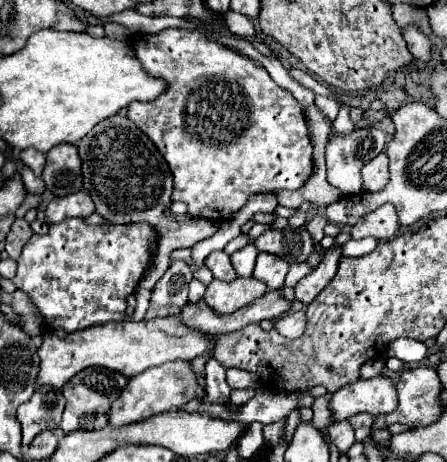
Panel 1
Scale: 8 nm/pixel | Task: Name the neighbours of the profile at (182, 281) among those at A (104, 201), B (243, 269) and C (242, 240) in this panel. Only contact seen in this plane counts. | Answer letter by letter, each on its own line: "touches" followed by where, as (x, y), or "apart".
A: touches (161, 276)
B: apart
C: apart

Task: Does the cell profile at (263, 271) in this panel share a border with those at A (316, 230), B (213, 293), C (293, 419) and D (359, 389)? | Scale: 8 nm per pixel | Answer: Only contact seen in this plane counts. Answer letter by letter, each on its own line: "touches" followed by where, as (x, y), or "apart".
A: apart
B: touches (261, 281)
C: apart
D: apart

